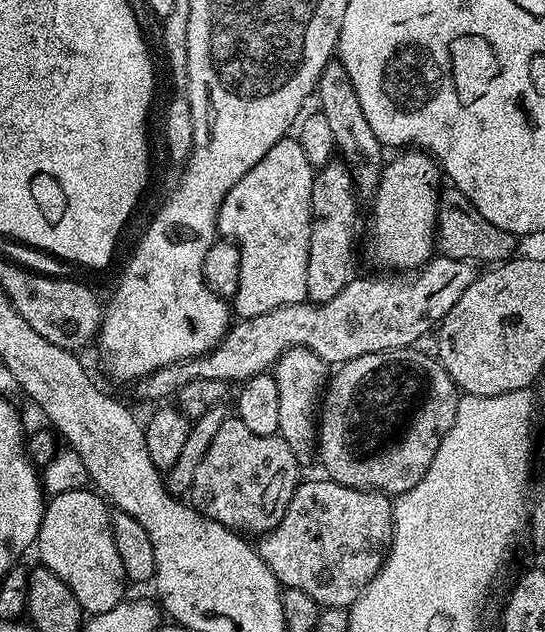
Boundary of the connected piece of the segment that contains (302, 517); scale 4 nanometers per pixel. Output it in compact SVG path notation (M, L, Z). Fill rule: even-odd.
M328 478L320 479L298 483L279 526L264 533L255 547L271 574L275 574L278 584L303 590L303 594L310 596L321 608L349 608L385 565L385 557L393 544L394 501L384 492L359 490Z

